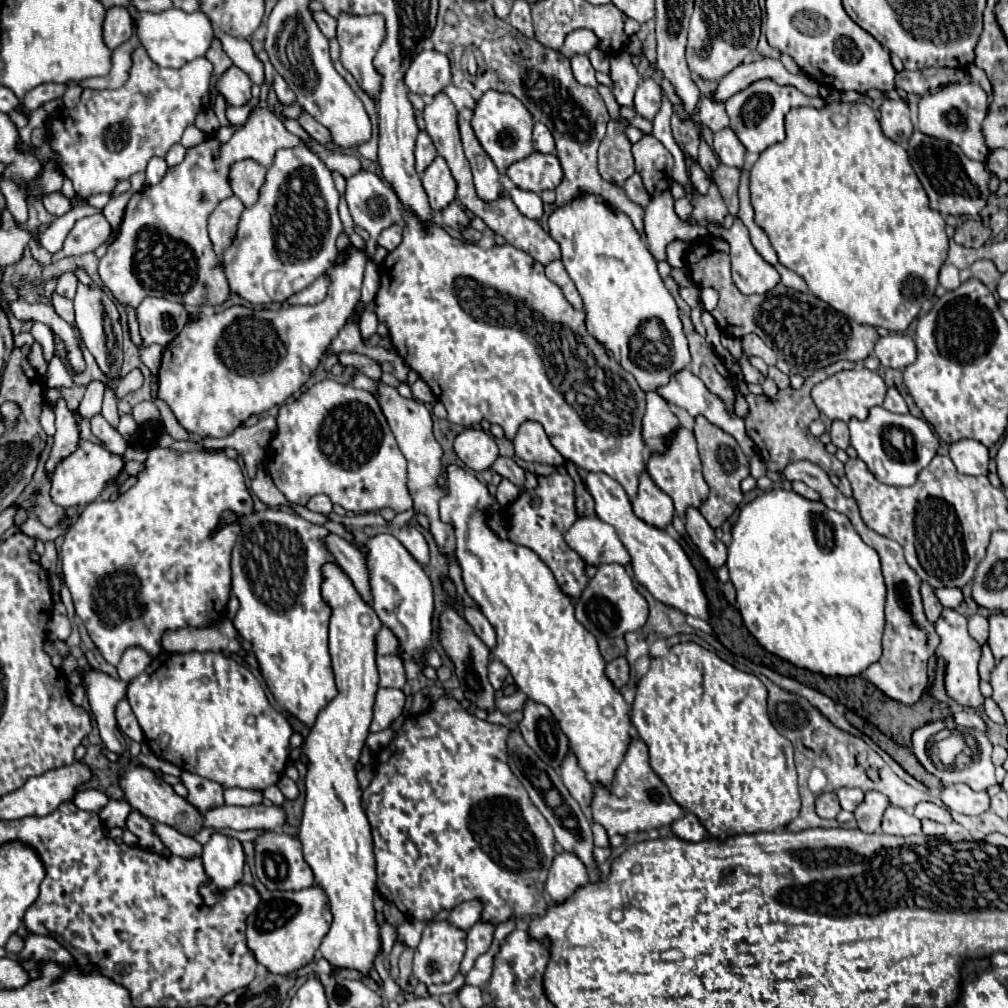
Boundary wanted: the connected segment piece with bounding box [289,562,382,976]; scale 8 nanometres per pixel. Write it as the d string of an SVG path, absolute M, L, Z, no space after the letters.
M326 562L322 566L322 598L330 606L330 656L332 656L332 670L336 678L338 694L336 698L320 712L316 724L312 726L304 746L291 751L289 758L296 760L299 755L308 758L308 774L306 774L306 806L304 818L300 826L300 842L304 860L310 864L314 872L314 882L322 888L330 900L332 912L332 926L326 938L320 944L322 956L336 968L352 968L358 970L362 976L370 976L374 970L374 958L380 952L380 934L376 922L376 910L372 906L374 890L376 890L376 872L374 872L374 852L372 852L372 834L370 824L362 808L362 792L356 780L356 764L364 748L364 740L368 736L368 728L372 722L372 706L374 696L378 690L378 668L376 668L376 634L382 628L372 606L368 606L362 596L358 596L354 584L336 562Z

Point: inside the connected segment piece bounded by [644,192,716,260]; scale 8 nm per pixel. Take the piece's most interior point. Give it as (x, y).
(662, 225)

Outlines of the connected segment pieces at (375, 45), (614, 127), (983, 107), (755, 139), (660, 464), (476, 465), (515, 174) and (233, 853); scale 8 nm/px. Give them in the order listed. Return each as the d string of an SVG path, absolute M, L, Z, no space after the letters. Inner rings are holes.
M340 14L338 16L338 42L340 42L340 62L344 64L344 68L356 78L356 82L360 84L360 88L372 98L378 100L378 92L382 90L382 76L378 74L378 70L374 68L372 60L384 40L384 20L378 14L370 14L370 16L350 16L350 14Z
M610 120L606 136L598 150L598 170L602 178L624 184L634 174L634 158L630 152L632 144L626 136L626 126L620 120Z
M974 82L950 84L950 86L940 88L938 92L930 92L920 98L916 126L920 132L924 132L928 136L958 144L962 148L962 152L972 160L986 160L988 148L984 146L984 140L980 134L980 126L986 116L986 110L988 110L988 96L978 84L974 84Z
M756 80L742 92L726 100L726 112L730 116L730 128L736 132L740 142L748 152L764 152L768 146L784 140L784 116L794 106L822 108L826 102L822 98L810 98L794 86L780 86L774 80Z
M680 426L678 432L674 432L674 440L670 440L670 448L666 448L666 452L662 452L662 456L654 456L654 452L650 454L646 472L650 474L652 482L674 500L676 514L680 514L680 516L684 516L688 506L698 508L702 504L702 500L708 498L708 484L702 478L702 466L700 466L700 458L698 458L698 450L696 450L694 432L686 430L684 426Z
M466 428L454 438L454 452L472 470L488 470L498 458L498 446L490 434L476 428Z
M532 152L524 160L508 166L508 178L522 190L540 194L542 190L554 190L562 180L562 168L556 154Z
M214 832L210 840L202 846L202 860L210 882L200 888L200 894L204 902L212 906L220 900L216 890L232 888L236 882L242 880L244 866L242 844L236 838Z

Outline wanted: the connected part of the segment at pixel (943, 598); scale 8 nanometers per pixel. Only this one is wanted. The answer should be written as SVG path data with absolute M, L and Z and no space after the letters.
M940 588L940 590L936 590L936 596L938 596L940 604L946 608L958 608L964 598L960 588Z

